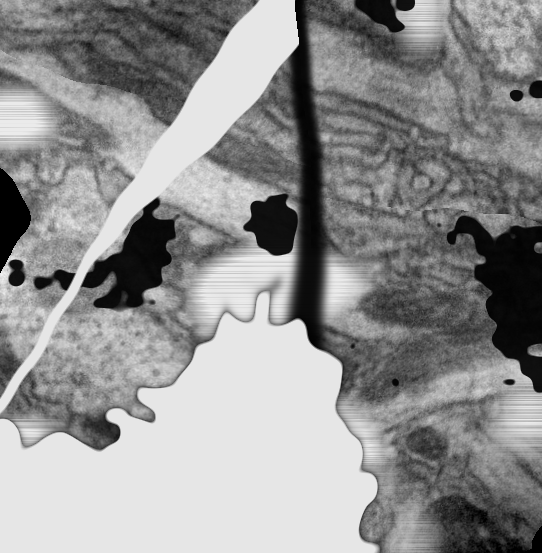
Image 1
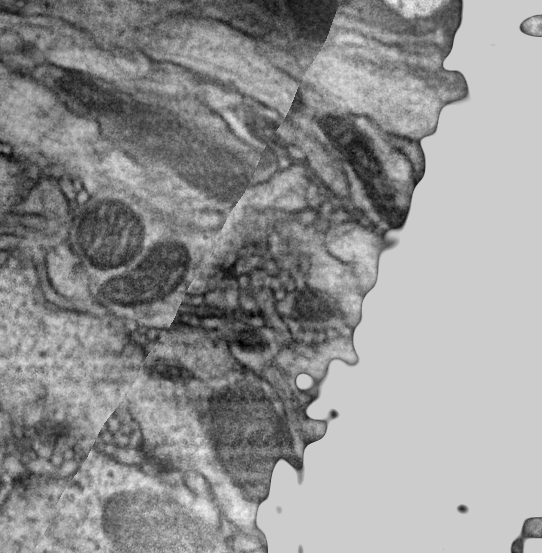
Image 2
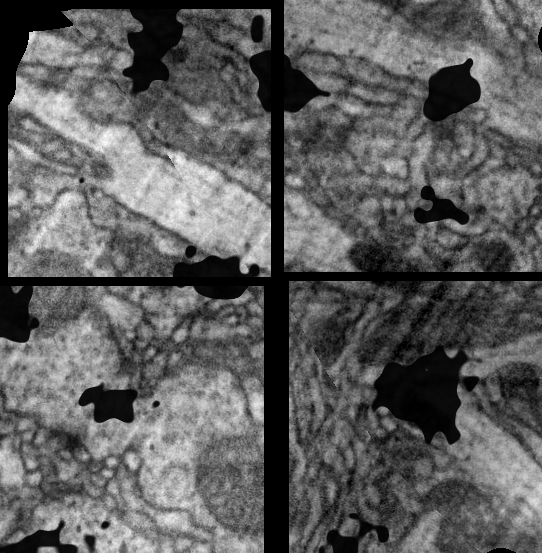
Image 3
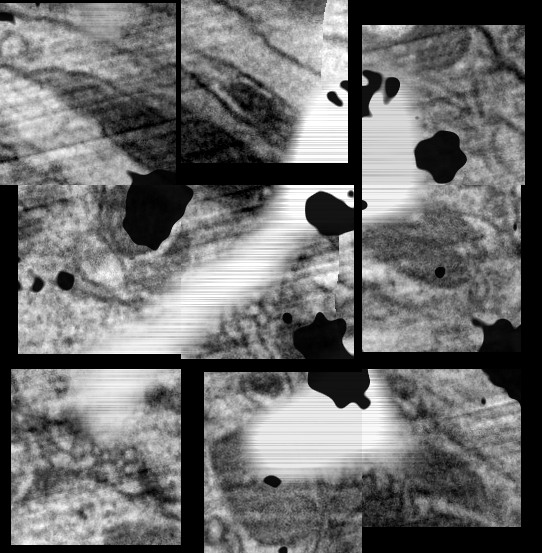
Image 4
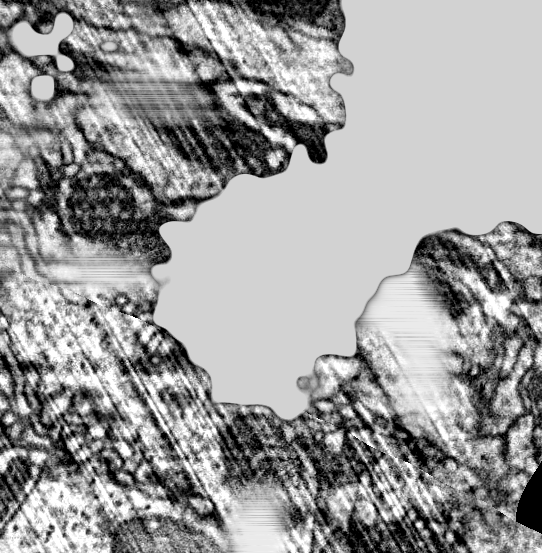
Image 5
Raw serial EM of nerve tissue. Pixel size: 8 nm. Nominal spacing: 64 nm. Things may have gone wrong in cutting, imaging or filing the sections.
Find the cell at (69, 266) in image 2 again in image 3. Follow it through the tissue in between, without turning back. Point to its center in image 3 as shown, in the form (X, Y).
(124, 314)

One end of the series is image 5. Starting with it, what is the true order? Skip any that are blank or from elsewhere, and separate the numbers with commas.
5, 2, 4, 1, 3

